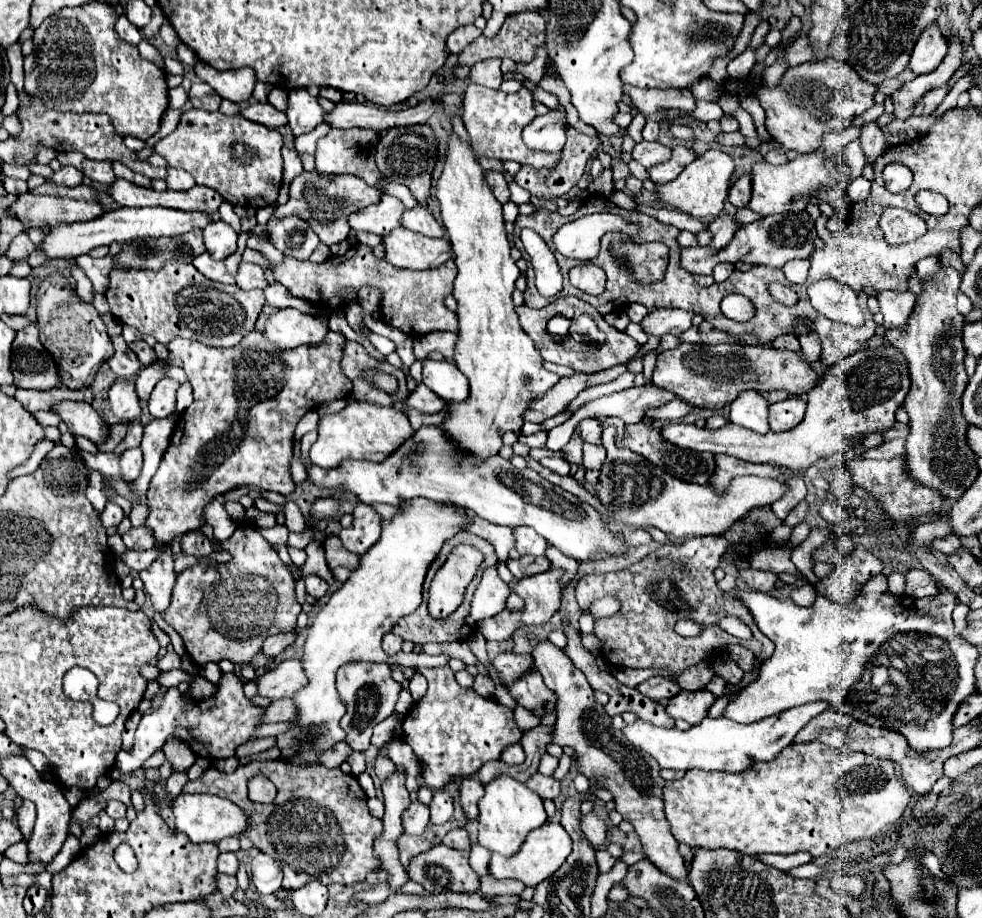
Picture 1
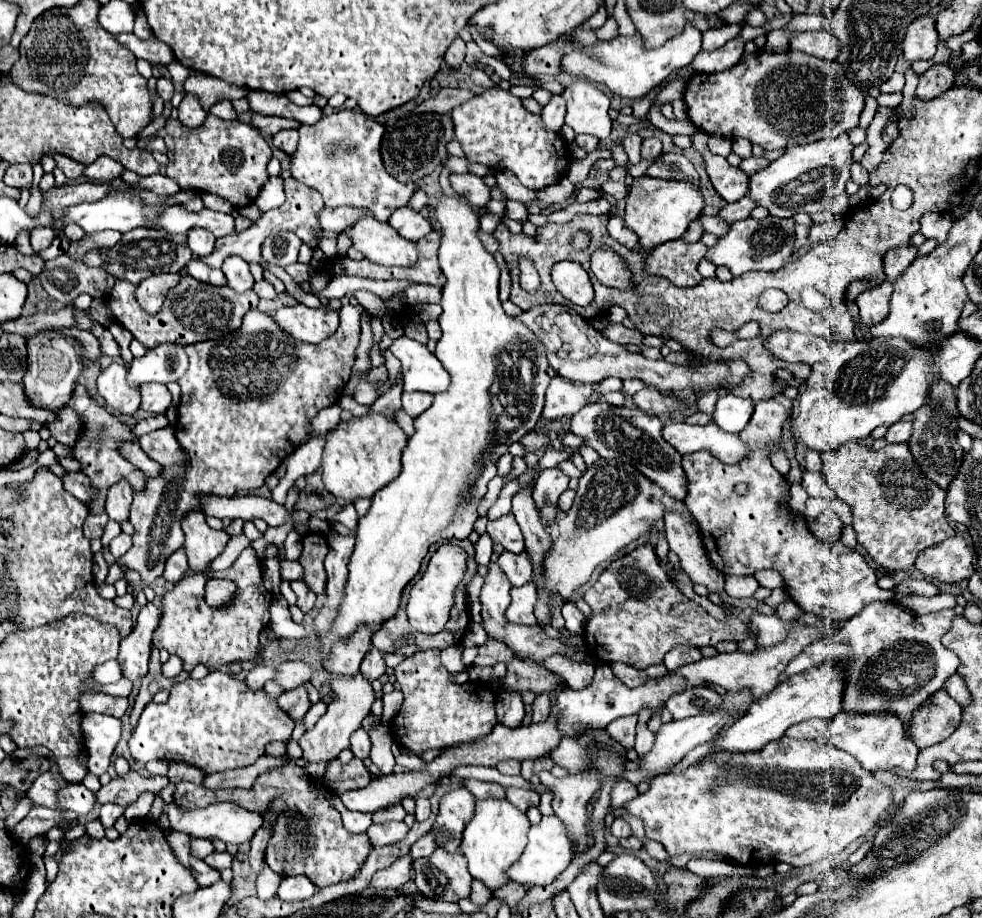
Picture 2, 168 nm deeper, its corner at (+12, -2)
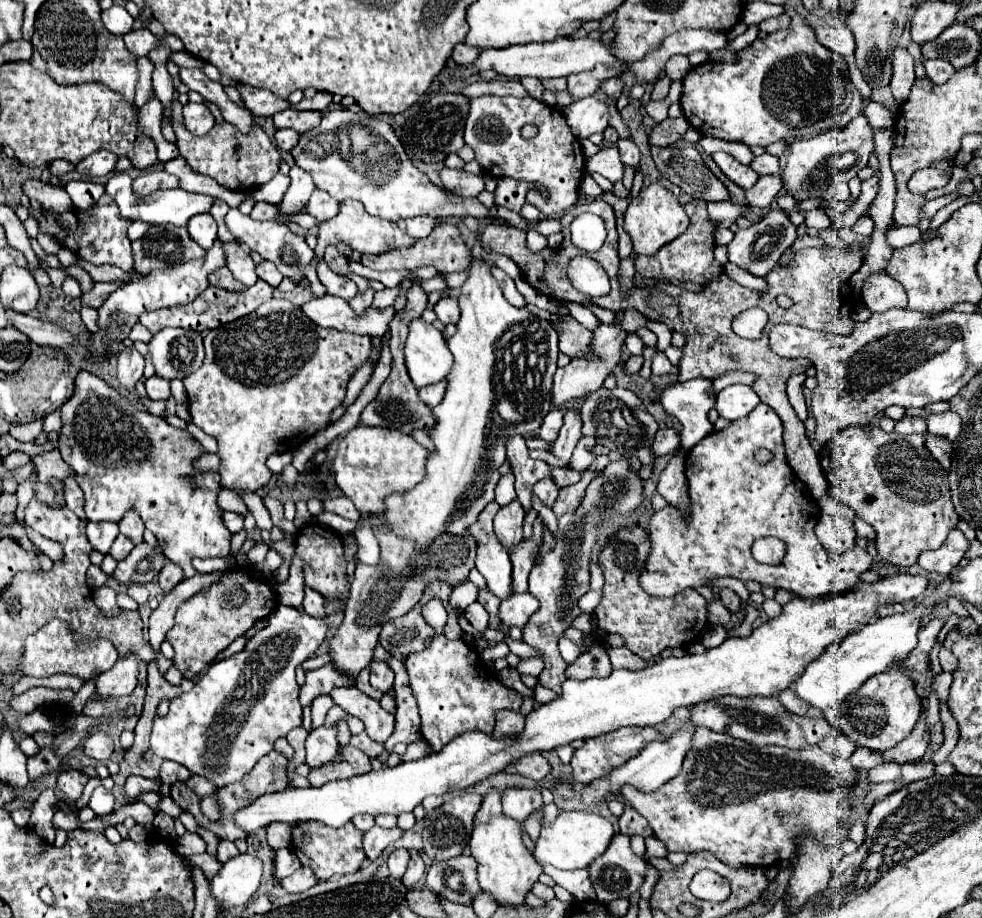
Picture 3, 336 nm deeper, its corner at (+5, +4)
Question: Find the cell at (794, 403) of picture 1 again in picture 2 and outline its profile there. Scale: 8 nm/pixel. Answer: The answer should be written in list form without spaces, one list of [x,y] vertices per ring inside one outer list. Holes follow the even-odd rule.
[[[776,399],[758,401],[754,415],[750,419],[750,425],[746,425],[746,429],[742,429],[742,433],[740,433],[740,437],[744,441],[750,441],[752,453],[746,461],[740,461],[738,465],[720,463],[716,457],[712,457],[710,453],[702,453],[702,451],[684,455],[682,465],[684,465],[684,473],[688,477],[688,495],[686,495],[684,503],[690,509],[690,513],[694,513],[698,527],[700,527],[700,535],[704,539],[706,553],[708,553],[712,565],[720,573],[724,573],[724,575],[754,575],[754,571],[758,571],[758,569],[776,569],[786,581],[788,595],[804,611],[822,615],[828,621],[846,621],[846,619],[854,617],[860,609],[864,609],[868,603],[880,601],[880,599],[888,601],[894,597],[894,593],[882,591],[876,585],[878,577],[876,577],[874,569],[866,563],[866,559],[856,549],[850,549],[846,545],[824,543],[822,539],[814,537],[808,531],[806,521],[798,513],[794,513],[790,507],[780,507],[780,501],[788,499],[788,487],[786,487],[786,479],[774,469],[768,459],[766,445],[780,439],[782,425],[788,417],[790,417],[790,411]],[[740,481],[748,483],[746,497],[738,497],[732,491],[734,485]]]

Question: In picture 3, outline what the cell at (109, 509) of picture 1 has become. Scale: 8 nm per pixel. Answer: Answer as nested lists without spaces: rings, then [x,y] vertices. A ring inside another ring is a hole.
[[[89,523],[87,525],[87,537],[89,537],[91,547],[103,555],[107,555],[117,535],[119,535],[117,523]]]

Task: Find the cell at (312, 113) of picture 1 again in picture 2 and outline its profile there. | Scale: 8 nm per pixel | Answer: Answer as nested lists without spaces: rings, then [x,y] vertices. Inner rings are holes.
[[[286,129],[286,131],[280,131],[272,137],[272,143],[274,147],[282,149],[284,153],[294,153],[296,151],[296,145],[298,145],[298,131],[296,129]]]

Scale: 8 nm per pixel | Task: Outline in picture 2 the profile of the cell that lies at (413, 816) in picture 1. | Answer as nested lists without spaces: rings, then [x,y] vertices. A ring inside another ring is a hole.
[[[386,821],[380,825],[370,825],[370,829],[366,831],[370,837],[370,843],[380,847],[380,845],[392,845],[398,843],[406,837],[408,833],[408,825],[404,821]]]

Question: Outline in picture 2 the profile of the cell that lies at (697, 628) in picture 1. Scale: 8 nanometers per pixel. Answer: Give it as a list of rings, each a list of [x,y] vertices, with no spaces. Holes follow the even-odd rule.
[[[678,645],[674,647],[666,657],[664,657],[664,665],[672,671],[678,671],[680,667],[684,665],[690,665],[690,663],[696,663],[702,659],[702,653],[700,649],[696,647],[690,647],[690,645]]]

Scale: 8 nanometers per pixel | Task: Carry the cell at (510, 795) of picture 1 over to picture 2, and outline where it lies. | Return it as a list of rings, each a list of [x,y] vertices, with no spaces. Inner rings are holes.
[[[484,799],[476,803],[476,813],[472,821],[464,829],[462,837],[462,853],[468,859],[468,871],[472,877],[484,881],[490,891],[498,889],[500,885],[508,883],[506,871],[520,855],[522,849],[526,847],[526,833],[530,829],[530,821],[524,811],[514,807],[506,799]]]

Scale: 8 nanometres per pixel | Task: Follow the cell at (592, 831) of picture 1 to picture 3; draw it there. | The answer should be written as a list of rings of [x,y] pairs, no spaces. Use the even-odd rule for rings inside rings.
[[[621,727],[617,731],[599,735],[599,737],[589,737],[585,739],[585,745],[575,749],[573,759],[571,759],[571,769],[573,769],[573,783],[587,785],[593,779],[605,777],[613,767],[619,767],[621,763],[627,763],[631,757],[639,755],[649,743],[653,741],[665,741],[665,733],[657,731],[653,727]]]

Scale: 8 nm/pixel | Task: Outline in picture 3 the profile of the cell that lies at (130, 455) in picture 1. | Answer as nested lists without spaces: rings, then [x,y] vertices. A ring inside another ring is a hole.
[[[129,511],[129,515],[127,515],[125,519],[121,519],[119,529],[121,529],[121,533],[127,535],[135,545],[143,543],[143,531],[145,531],[145,525],[141,523],[141,519],[137,519],[137,513]]]

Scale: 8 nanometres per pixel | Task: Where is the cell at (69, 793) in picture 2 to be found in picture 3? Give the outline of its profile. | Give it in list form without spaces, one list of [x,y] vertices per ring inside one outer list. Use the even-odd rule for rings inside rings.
[[[103,785],[95,787],[93,795],[91,795],[91,801],[89,801],[89,807],[95,811],[95,815],[109,815],[113,811],[113,793],[111,789],[105,789]]]

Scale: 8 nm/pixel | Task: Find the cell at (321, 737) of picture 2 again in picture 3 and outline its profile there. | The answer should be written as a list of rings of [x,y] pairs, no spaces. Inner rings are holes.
[[[319,727],[315,731],[309,733],[307,737],[307,759],[305,763],[311,767],[311,769],[317,769],[325,763],[329,763],[335,755],[337,755],[337,747],[339,747],[339,741],[337,741],[337,729],[331,727]]]

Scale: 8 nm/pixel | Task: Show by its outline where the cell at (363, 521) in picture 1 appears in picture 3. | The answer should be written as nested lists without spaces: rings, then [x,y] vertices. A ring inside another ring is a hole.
[[[277,605],[275,611],[269,615],[267,627],[261,629],[251,641],[247,641],[243,651],[211,665],[209,671],[195,683],[189,693],[181,693],[181,697],[171,701],[169,713],[165,717],[155,719],[151,733],[151,753],[161,759],[181,763],[191,773],[209,779],[217,787],[215,793],[201,797],[201,811],[209,817],[209,821],[221,819],[217,791],[229,783],[241,781],[243,775],[249,773],[253,765],[273,749],[273,743],[279,737],[285,737],[293,727],[301,725],[299,685],[295,683],[295,669],[305,659],[309,659],[309,655],[315,653],[315,649],[323,643],[325,633],[325,619],[311,619],[311,615],[303,611]]]

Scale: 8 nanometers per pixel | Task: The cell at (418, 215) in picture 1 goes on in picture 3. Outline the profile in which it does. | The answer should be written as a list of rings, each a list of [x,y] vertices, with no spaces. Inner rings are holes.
[[[413,217],[413,219],[401,219],[401,221],[397,221],[397,225],[403,229],[403,231],[407,231],[413,239],[423,239],[423,237],[427,237],[431,231],[433,231],[433,227],[435,227],[435,219],[431,219],[431,217]]]

